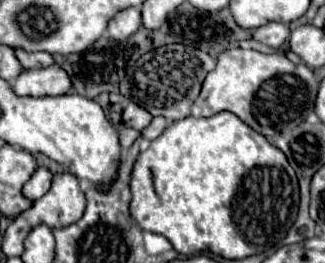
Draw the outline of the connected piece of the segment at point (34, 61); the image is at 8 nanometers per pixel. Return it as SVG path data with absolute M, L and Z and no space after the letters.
M16 49L16 57L18 57L18 61L22 63L24 69L44 69L48 65L54 65L54 57L50 53L46 53L46 51L26 53L26 51Z

